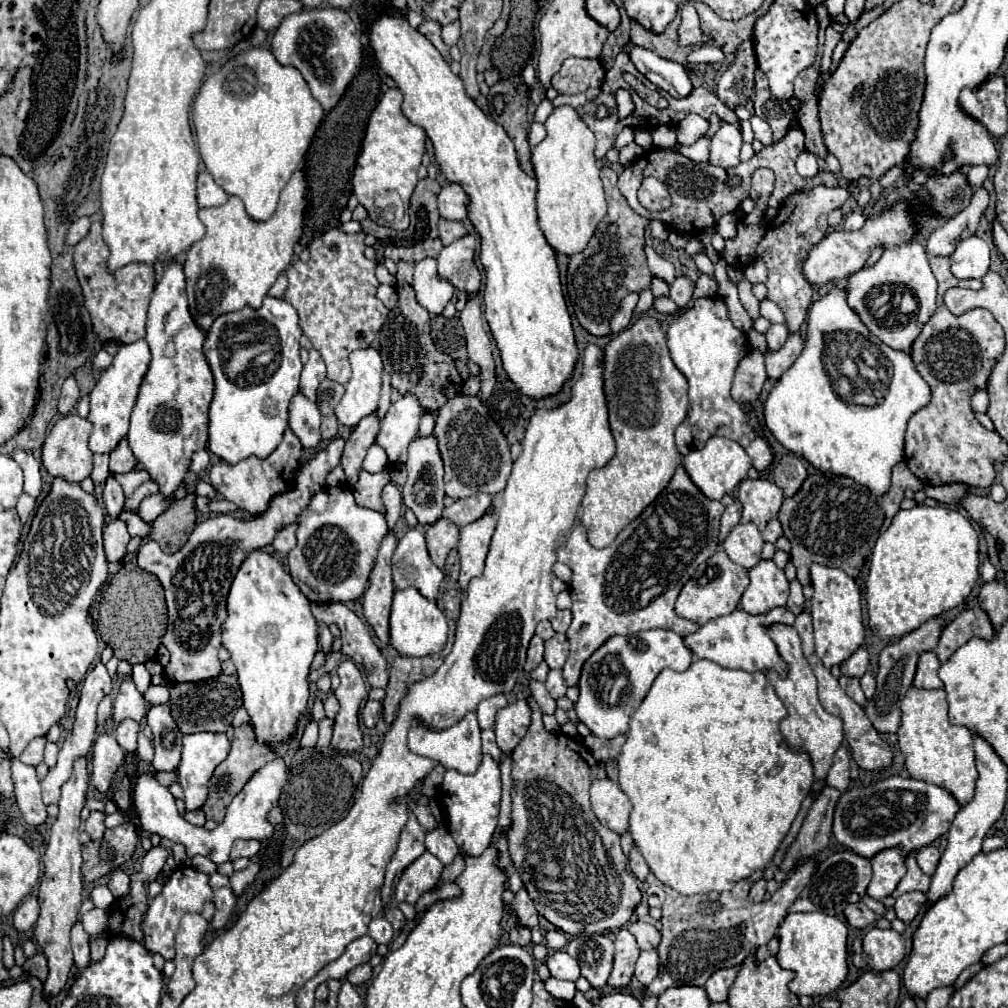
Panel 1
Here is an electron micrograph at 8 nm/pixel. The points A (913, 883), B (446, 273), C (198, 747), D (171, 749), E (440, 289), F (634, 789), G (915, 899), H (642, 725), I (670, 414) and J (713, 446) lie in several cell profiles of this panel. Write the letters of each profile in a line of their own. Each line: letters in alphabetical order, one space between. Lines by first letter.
A
B
C
D
E
F H
G
I
J

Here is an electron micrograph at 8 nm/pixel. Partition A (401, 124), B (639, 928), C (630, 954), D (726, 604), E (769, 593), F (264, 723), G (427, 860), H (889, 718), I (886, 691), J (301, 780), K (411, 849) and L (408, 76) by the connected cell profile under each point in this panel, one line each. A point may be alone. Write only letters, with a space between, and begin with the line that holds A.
A
B
C
D
E
F
G
H I
J
K
L

